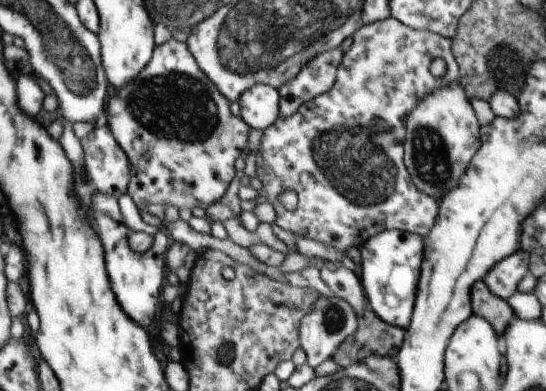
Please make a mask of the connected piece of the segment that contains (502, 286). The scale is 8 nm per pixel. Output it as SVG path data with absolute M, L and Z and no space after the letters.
M515 252L513 256L495 264L483 278L483 282L491 294L507 302L517 292L517 284L527 274L527 270L529 270L529 256L525 252Z

